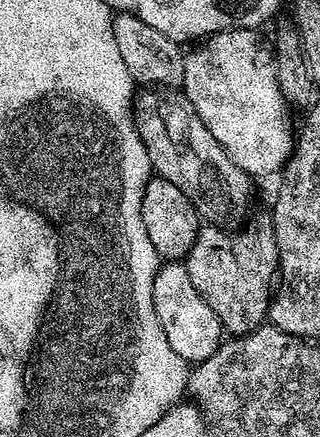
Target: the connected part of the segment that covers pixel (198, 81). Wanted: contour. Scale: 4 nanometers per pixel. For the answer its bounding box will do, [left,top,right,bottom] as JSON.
[182,27,296,176]

